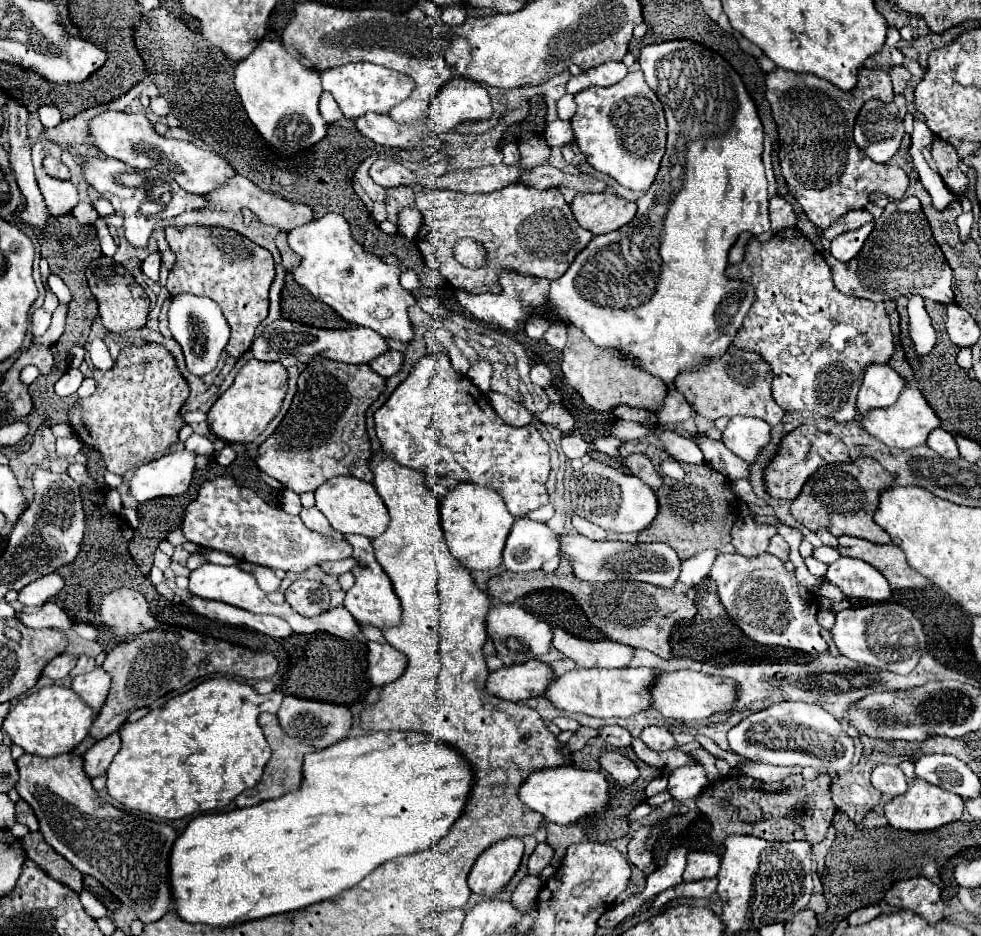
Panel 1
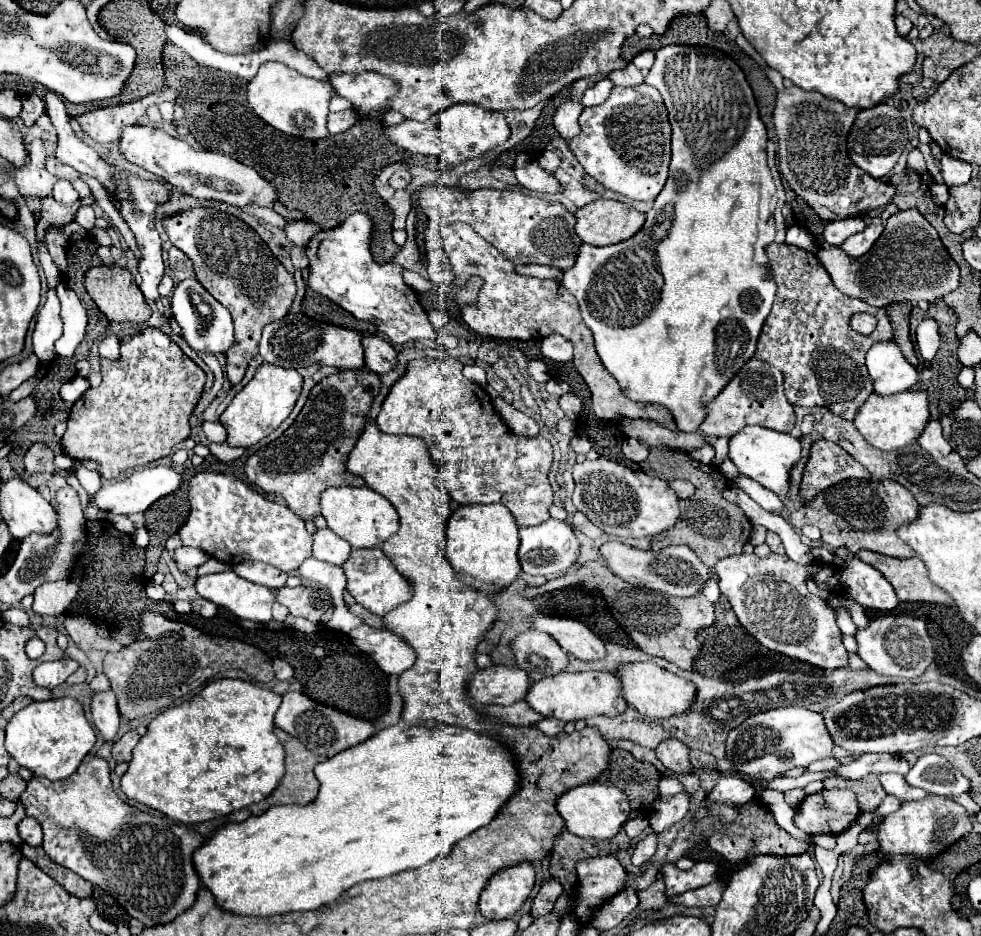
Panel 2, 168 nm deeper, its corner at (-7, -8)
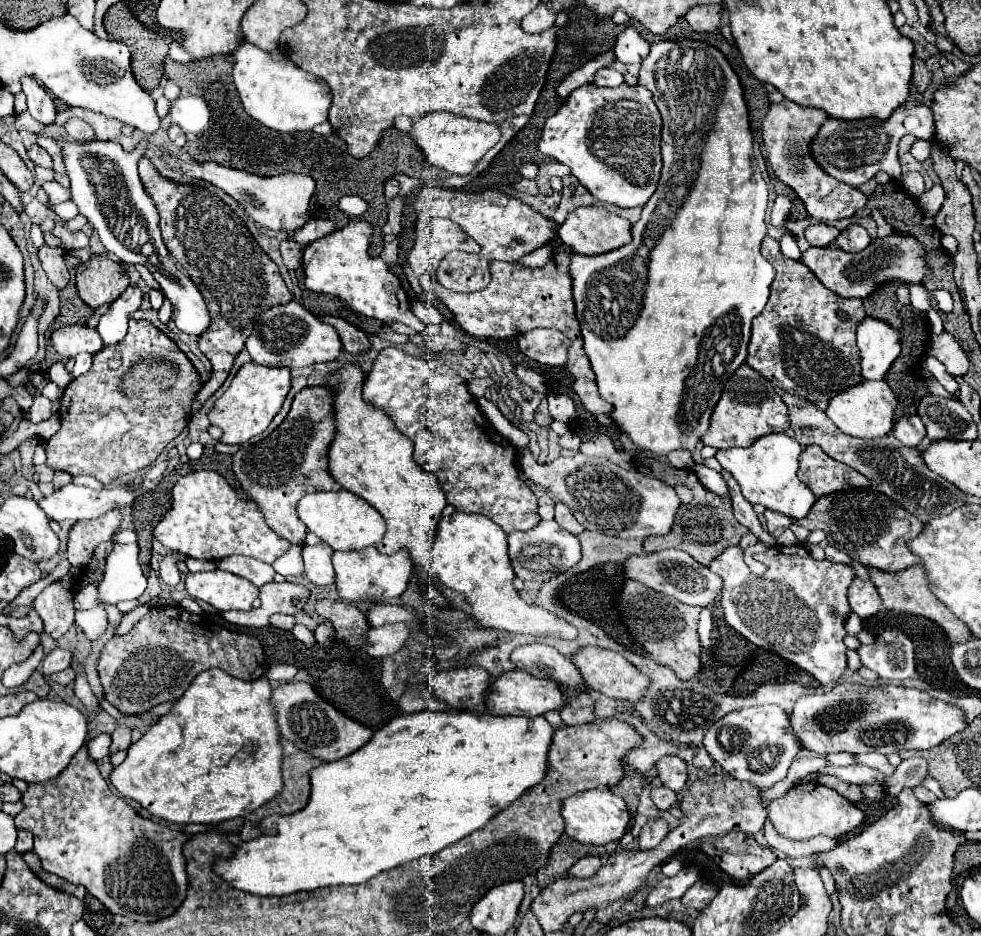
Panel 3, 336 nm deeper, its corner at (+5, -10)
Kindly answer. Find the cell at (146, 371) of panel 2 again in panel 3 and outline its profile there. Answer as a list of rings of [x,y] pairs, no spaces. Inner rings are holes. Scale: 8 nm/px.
[[[130,320],[126,338],[116,346],[108,346],[108,350],[98,352],[92,368],[66,386],[60,406],[62,426],[46,444],[46,466],[72,476],[88,474],[102,484],[110,484],[124,474],[150,466],[158,454],[176,436],[180,436],[184,428],[188,428],[190,408],[202,386],[200,374],[186,354],[176,346],[176,342],[172,342],[148,320]]]

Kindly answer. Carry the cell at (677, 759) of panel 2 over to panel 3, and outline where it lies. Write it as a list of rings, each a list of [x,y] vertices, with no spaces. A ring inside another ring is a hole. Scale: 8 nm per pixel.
[[[662,758],[658,760],[658,778],[662,784],[674,792],[680,792],[686,786],[688,774],[686,774],[686,764],[680,758]]]

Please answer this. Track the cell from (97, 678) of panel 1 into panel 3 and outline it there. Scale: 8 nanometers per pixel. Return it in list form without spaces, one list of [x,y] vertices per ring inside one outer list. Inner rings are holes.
[[[100,734],[96,738],[92,738],[88,742],[88,756],[94,760],[94,762],[100,762],[100,760],[106,760],[110,756],[110,736],[108,734]]]

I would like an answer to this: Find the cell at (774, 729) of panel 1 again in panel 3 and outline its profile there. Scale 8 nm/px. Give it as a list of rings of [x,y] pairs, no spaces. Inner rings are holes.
[[[778,706],[742,708],[722,716],[706,730],[704,748],[730,776],[756,782],[762,790],[784,780],[794,756],[802,750],[788,730],[788,714]]]

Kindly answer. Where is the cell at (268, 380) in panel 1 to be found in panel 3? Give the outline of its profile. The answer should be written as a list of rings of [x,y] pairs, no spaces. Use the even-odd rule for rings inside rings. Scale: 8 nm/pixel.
[[[256,362],[244,364],[234,376],[230,388],[216,400],[214,408],[208,414],[210,424],[224,430],[220,442],[244,444],[250,438],[264,432],[270,426],[272,418],[280,412],[282,402],[288,392],[290,392],[290,370],[288,368],[268,368]]]

